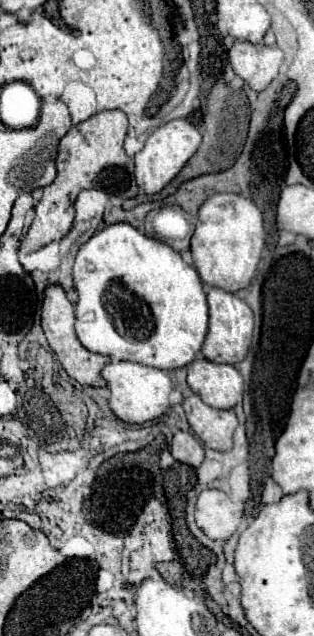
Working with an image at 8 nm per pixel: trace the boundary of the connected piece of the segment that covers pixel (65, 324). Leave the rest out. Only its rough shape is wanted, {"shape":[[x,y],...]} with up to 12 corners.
{"shape":[[59,285],[45,289],[41,323],[69,377],[105,387],[111,361],[75,335],[73,305]]}

